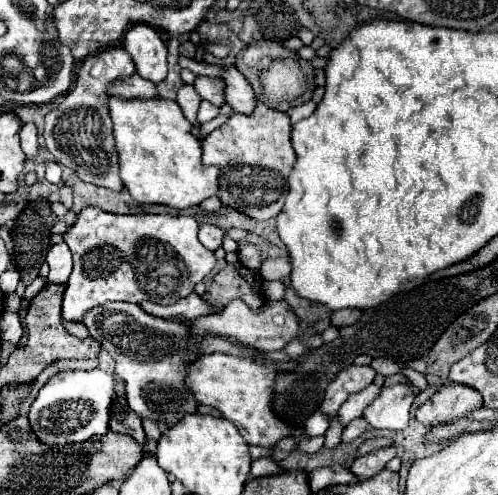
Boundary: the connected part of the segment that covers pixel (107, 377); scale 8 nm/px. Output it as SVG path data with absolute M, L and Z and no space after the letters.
M100 368L56 374L42 386L30 408L28 420L34 434L38 434L40 442L48 442L48 446L84 442L92 436L106 434L110 430L110 406L118 396L116 384L118 380L114 374L108 374Z

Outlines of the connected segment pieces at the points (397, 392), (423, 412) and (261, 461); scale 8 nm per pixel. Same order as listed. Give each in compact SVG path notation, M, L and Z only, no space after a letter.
M406 384L380 388L380 394L376 396L376 400L372 400L364 408L362 418L374 430L378 428L402 430L408 426L408 410L412 406L412 400L414 400L414 394Z
M448 384L436 390L436 394L418 408L416 418L422 424L438 426L466 418L472 410L478 410L480 406L482 398L478 398L476 390L470 390L468 386Z
M258 458L252 462L252 476L254 478L264 478L264 476L274 476L280 474L282 468L272 460L272 458Z

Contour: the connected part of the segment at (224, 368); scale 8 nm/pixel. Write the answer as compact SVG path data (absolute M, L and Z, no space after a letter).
M212 352L212 354L198 358L194 364L190 364L186 382L200 404L216 408L222 414L222 418L230 420L238 428L238 432L246 440L246 444L274 448L280 440L294 438L296 450L306 452L306 454L318 452L324 444L324 436L308 438L302 428L290 426L274 414L272 400L274 400L276 374L278 374L278 370L276 370L274 362Z

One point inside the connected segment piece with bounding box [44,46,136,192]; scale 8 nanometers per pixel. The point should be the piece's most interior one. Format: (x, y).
(78, 132)

